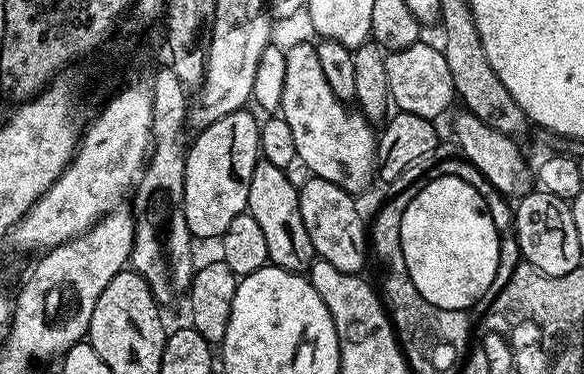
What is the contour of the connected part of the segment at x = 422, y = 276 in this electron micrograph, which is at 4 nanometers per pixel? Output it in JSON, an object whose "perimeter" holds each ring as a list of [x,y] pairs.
{"perimeter":[[[454,175],[426,181],[420,193],[409,202],[408,209],[404,209],[400,245],[404,249],[408,277],[412,277],[412,285],[416,285],[416,289],[420,289],[420,294],[432,305],[461,309],[462,303],[470,303],[470,299],[474,299],[474,295],[490,283],[490,275],[494,275],[494,259],[500,259],[500,241],[491,216],[484,195],[468,181]]]}

